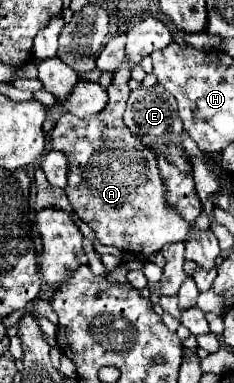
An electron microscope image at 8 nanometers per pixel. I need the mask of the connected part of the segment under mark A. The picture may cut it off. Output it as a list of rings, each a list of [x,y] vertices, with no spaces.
[[[147,17],[141,23],[135,23],[127,33],[127,59],[119,69],[115,69],[113,81],[105,89],[109,93],[109,103],[103,113],[83,119],[63,113],[51,131],[53,149],[63,151],[71,163],[65,193],[73,211],[95,231],[101,245],[113,245],[137,257],[147,257],[169,243],[185,241],[191,227],[165,203],[165,187],[159,179],[155,153],[143,147],[123,123],[131,69],[139,65],[145,55],[167,47],[171,41],[171,31],[159,19]]]

